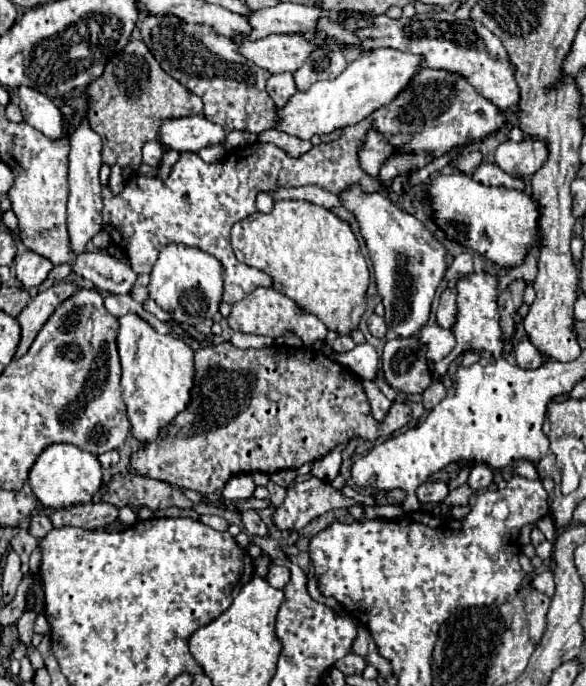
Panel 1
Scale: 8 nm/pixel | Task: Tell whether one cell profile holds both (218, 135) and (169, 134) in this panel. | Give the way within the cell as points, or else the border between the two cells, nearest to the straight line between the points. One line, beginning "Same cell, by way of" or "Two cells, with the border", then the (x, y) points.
Same cell, by way of (203, 137), (190, 143), (176, 139)

